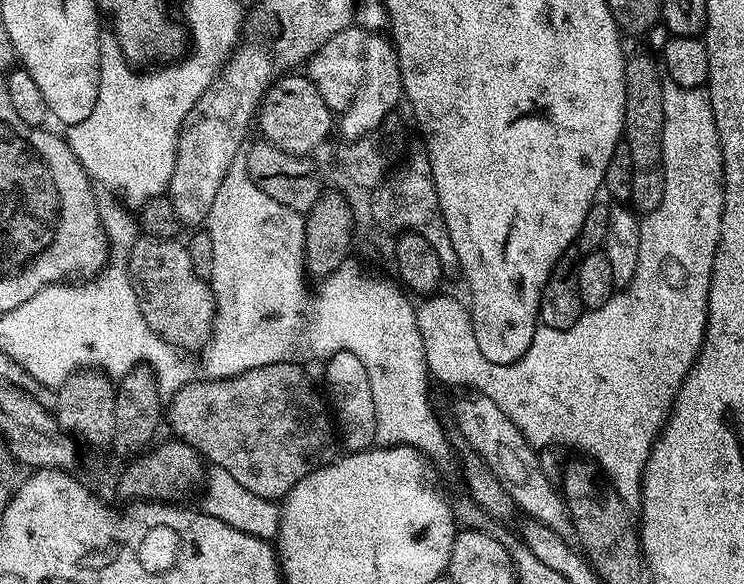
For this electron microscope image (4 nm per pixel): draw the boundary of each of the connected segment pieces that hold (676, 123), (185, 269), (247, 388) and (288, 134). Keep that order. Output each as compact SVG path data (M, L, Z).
M665 79L662 86L662 110L664 125L662 126L662 158L664 159L664 193L662 202L653 212L647 213L640 220L640 241L638 242L638 270L626 290L617 291L606 302L606 306L581 312L578 322L570 326L566 332L553 328L539 327L532 339L536 343L536 441L532 447L543 450L547 444L565 444L568 448L577 448L577 453L591 458L598 465L614 491L619 494L622 502L629 510L639 509L640 490L644 483L644 465L652 453L652 446L664 427L672 411L672 403L684 384L689 370L696 365L700 347L704 345L704 331L708 325L708 299L712 282L712 267L716 251L720 245L722 230L722 210L724 209L724 155L714 122L714 110L703 87L684 89L671 79Z
M147 234L137 235L132 254L126 260L142 318L146 318L154 334L181 350L203 349L212 339L216 322L216 296L211 283L196 272L196 265L179 239L159 240Z
M296 362L271 364L228 380L193 382L179 388L166 404L171 435L189 444L211 467L226 470L250 494L283 501L306 474L338 456L338 436L325 397L316 393L300 366Z
M284 74L272 81L260 101L258 113L258 128L265 141L278 150L286 150L286 154L295 156L313 155L312 151L334 132L334 113L326 104L322 94L318 92L318 86L309 80L307 75L292 76L296 74Z

